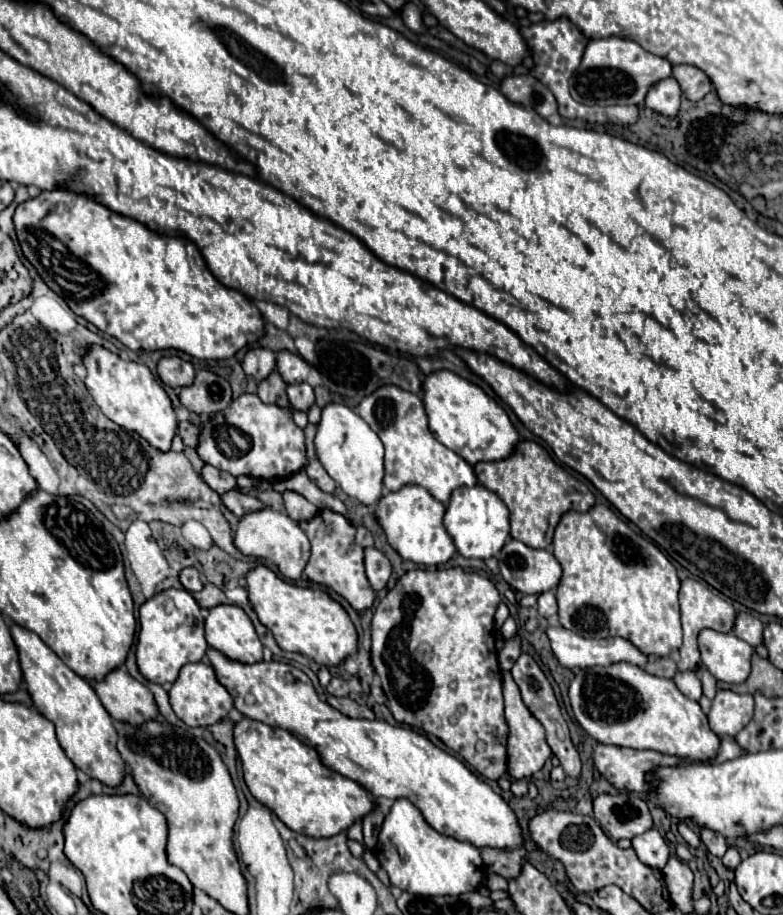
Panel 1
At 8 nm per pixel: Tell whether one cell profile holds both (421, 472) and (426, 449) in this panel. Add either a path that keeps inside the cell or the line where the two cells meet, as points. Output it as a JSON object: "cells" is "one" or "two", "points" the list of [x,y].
{"cells":"one","points":[[416,464]]}

